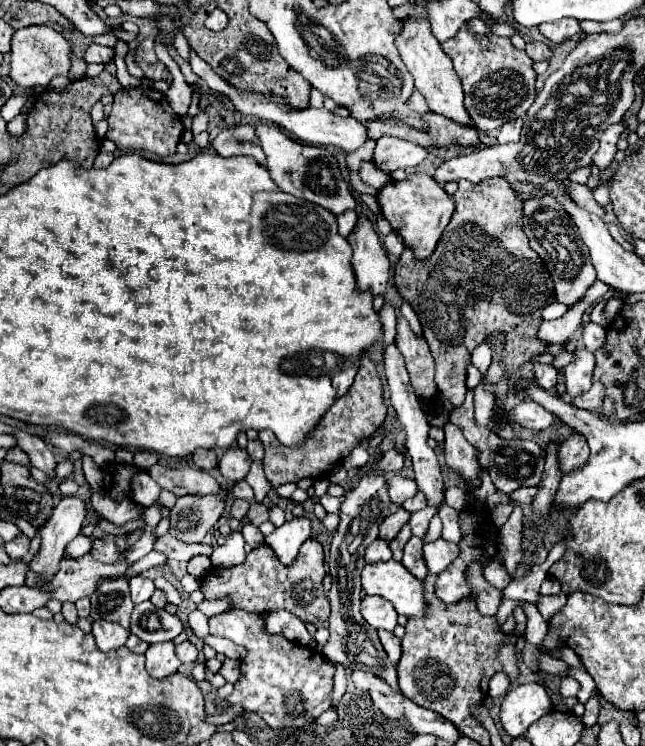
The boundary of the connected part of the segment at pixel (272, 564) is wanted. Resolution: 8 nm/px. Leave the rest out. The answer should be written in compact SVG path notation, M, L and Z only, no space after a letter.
M308 539L298 553L298 559L292 567L284 567L268 545L260 545L252 549L242 565L230 569L212 569L206 575L204 595L206 599L232 597L234 609L244 609L250 613L270 613L286 609L300 617L302 621L310 621L314 625L324 623L328 619L328 599L322 589L322 579L326 575L324 569L324 551L322 545L314 539Z

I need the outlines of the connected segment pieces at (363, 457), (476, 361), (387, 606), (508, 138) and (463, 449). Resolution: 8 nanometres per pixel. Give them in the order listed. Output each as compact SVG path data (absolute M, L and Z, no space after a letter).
M358 445L346 459L344 459L344 469L346 471L350 471L350 469L354 469L354 467L362 467L362 465L366 465L366 461L368 461L368 449L366 449L366 445Z
M482 343L472 351L472 365L480 369L480 373L486 373L486 369L492 363L492 351L496 351L498 345L492 347L492 343Z
M364 597L360 609L362 609L362 615L368 621L368 625L372 625L376 629L394 631L398 613L392 607L392 603L388 603L386 599L380 599L380 597Z
M514 119L508 121L498 135L498 143L516 143L520 139L520 131L522 131L522 119Z
M446 423L444 425L444 455L446 463L462 475L464 481L480 477L480 465L476 463L474 457L474 447L464 439L460 427Z

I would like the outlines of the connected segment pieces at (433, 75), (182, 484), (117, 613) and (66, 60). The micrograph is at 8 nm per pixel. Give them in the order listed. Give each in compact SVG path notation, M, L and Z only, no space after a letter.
M406 19L404 21L404 33L398 35L396 39L398 51L402 55L402 61L406 63L410 75L414 77L414 85L416 89L426 97L430 111L438 113L462 127L472 127L472 119L464 107L464 91L460 85L460 77L456 75L452 61L448 59L448 55L444 55L438 39L432 35L430 31L430 23L426 19Z
M152 465L148 469L148 475L166 491L172 491L176 497L182 495L208 495L212 491L220 491L220 483L208 475L206 471L200 471L194 465L186 465L180 469L168 469L162 465Z
M128 577L100 583L100 587L90 595L90 603L92 603L88 617L90 621L98 621L98 619L116 621L128 629L130 613L134 607L128 589Z
M32 25L18 29L10 41L10 79L26 89L48 87L52 77L68 75L70 69L70 41L48 25Z

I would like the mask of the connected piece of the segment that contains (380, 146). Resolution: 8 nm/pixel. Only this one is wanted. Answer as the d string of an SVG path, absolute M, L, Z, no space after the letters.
M380 137L376 139L372 161L380 171L394 173L396 169L410 169L420 165L426 155L428 153L424 147L410 141L402 141L396 137Z

